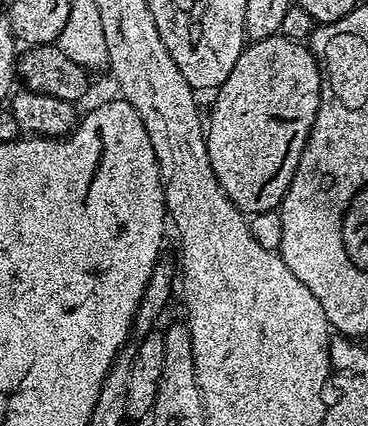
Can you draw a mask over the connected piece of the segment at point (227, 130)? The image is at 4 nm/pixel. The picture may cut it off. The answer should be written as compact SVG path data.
M278 34L246 43L231 74L227 74L227 82L216 89L213 109L209 116L207 112L205 145L219 186L240 212L252 214L280 209L309 131L313 129L321 101L322 79L323 69L308 47L302 41L289 40Z

